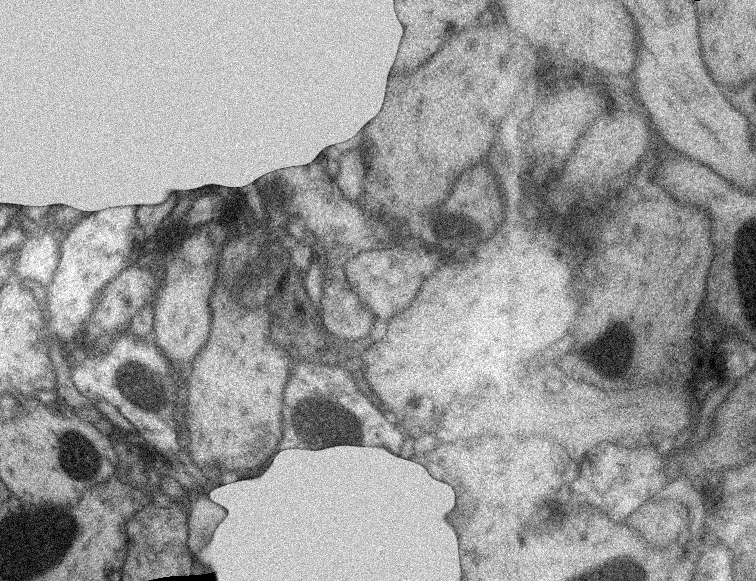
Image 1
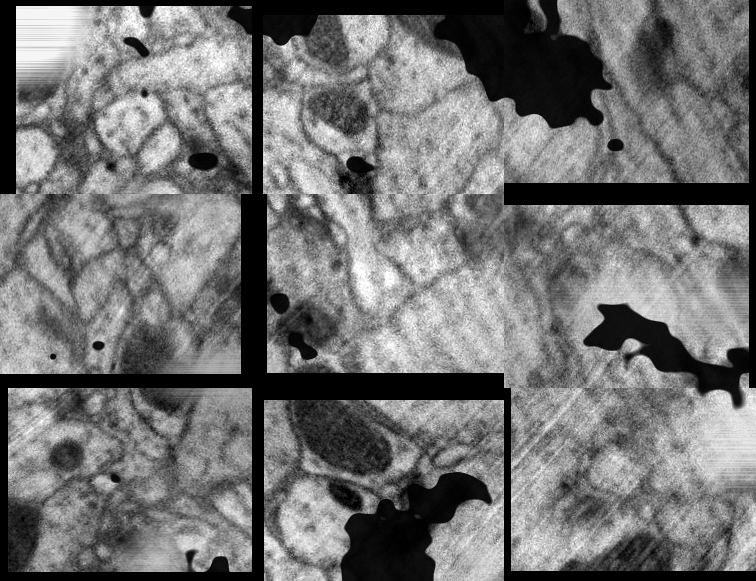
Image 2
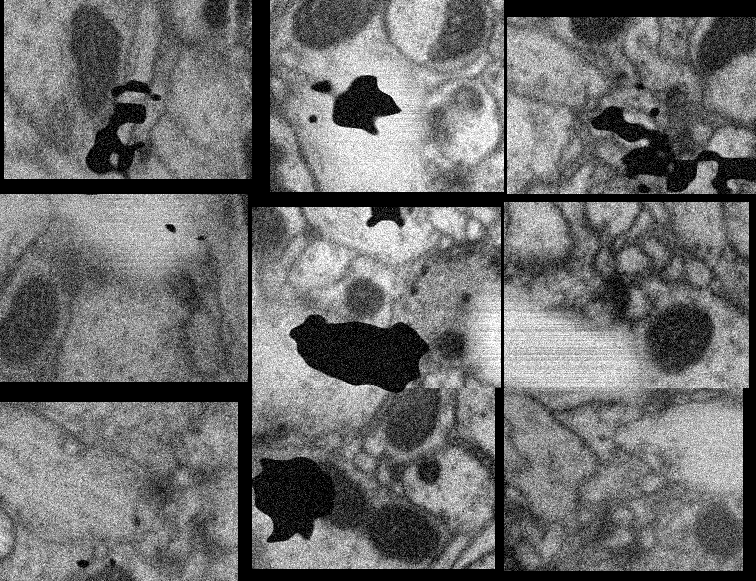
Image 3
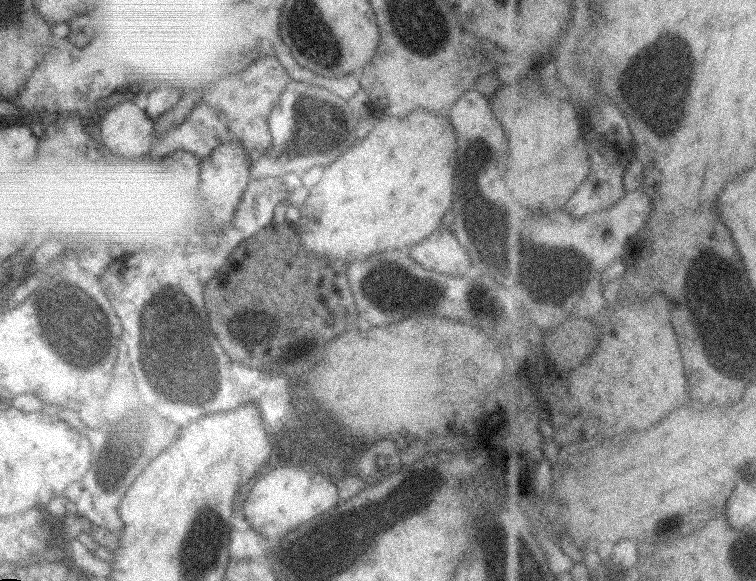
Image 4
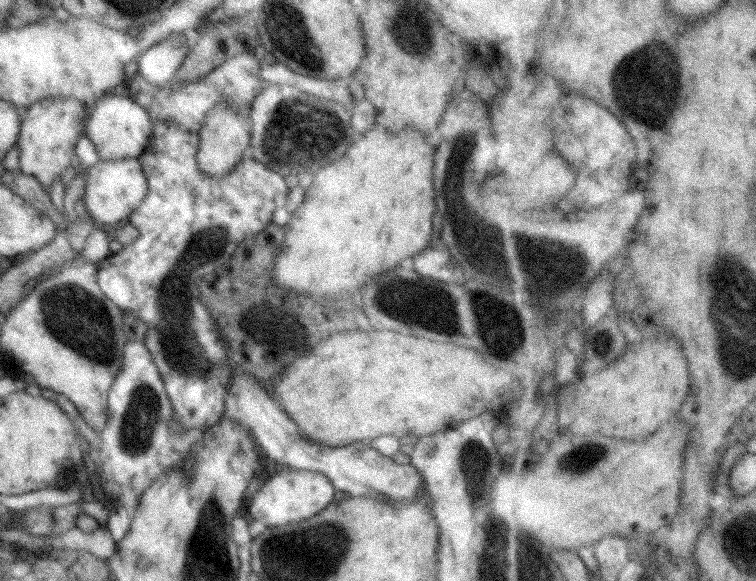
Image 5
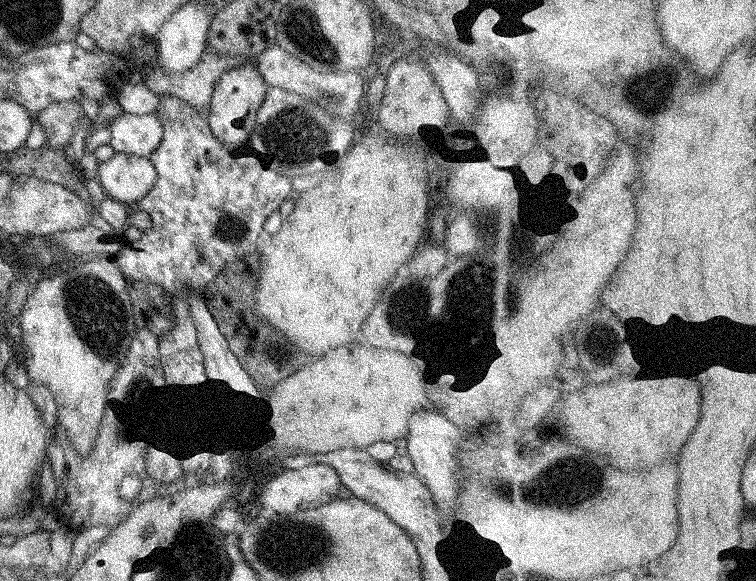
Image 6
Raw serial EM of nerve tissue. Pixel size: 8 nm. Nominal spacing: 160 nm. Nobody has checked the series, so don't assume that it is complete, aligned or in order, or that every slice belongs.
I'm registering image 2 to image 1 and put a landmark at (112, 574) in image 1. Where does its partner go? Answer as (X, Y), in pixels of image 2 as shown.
(84, 562)

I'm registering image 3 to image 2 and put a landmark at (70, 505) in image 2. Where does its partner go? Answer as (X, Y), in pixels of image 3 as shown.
(654, 495)

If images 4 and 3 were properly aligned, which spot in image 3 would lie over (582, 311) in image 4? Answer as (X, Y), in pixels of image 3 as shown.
(182, 315)

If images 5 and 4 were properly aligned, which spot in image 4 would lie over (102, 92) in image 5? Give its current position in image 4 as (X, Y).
(115, 105)

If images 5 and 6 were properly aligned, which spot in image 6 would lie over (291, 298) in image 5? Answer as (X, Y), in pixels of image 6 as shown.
(286, 320)

